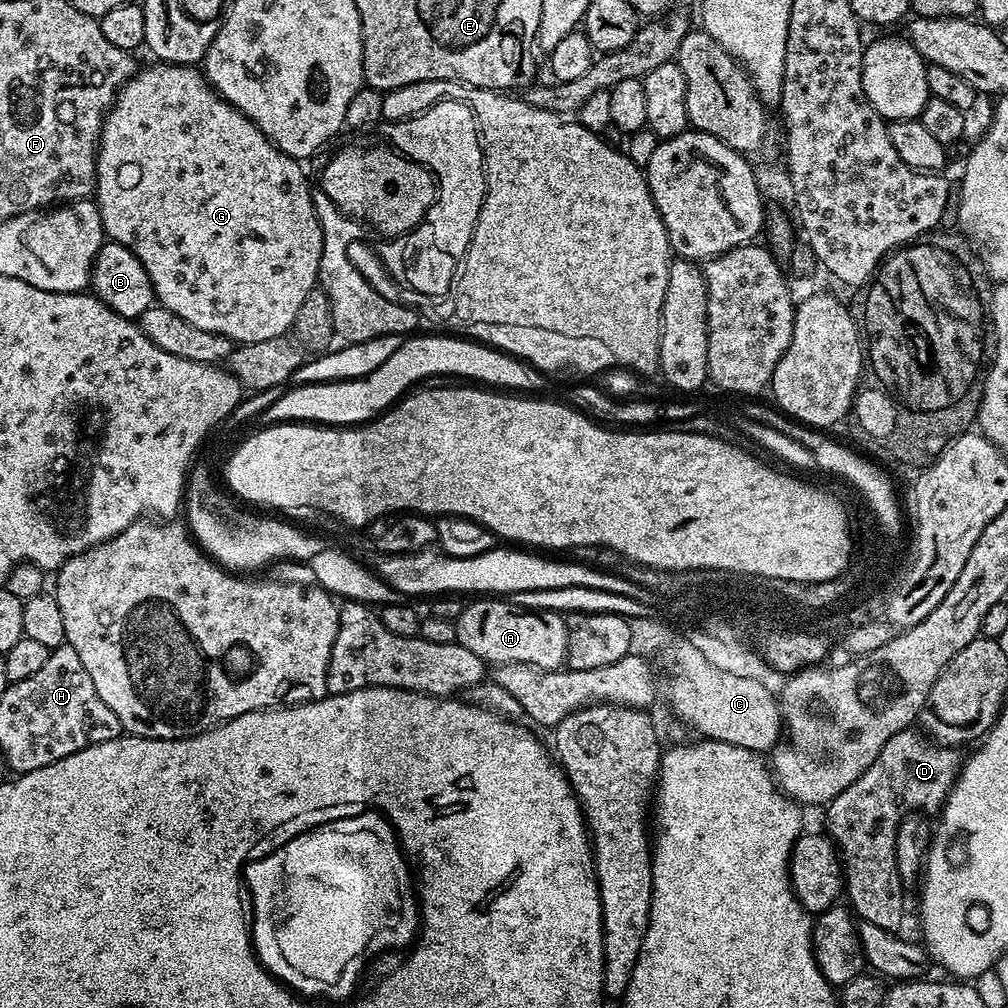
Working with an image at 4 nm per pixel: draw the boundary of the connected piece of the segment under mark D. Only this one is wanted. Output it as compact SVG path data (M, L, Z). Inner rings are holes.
M915 727L904 728L878 750L871 766L827 805L826 832L842 857L847 903L860 920L874 922L887 932L901 931L906 887L896 875L896 828L909 813L931 814L943 809L962 767L962 756L956 752L955 747L941 746Z

